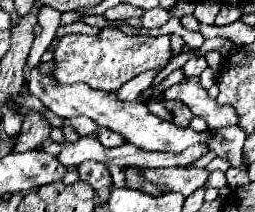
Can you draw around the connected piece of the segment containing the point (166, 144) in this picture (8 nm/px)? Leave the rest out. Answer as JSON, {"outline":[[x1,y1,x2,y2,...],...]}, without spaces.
{"outline":[[33,67,31,71,25,69,25,79,29,83,29,93,37,99,41,99,41,103,51,109,55,115,59,117,65,117,65,119,73,119,73,117,79,117,79,115,85,115,85,117,91,117,99,127,107,127,119,135,125,137,125,141,137,145,139,149,143,151,165,151,165,153,173,153,173,155,179,155,183,153,189,145,195,145,195,143,203,143,207,145,209,139,215,137,215,131,193,131,193,129,181,129,169,121,163,121,161,117,157,115,151,115,147,111,147,107,139,101,119,101,115,99,115,95,107,93,107,91,95,91,83,83,79,85,71,85,71,87,55,87,51,75,43,75,37,71,37,67]]}

